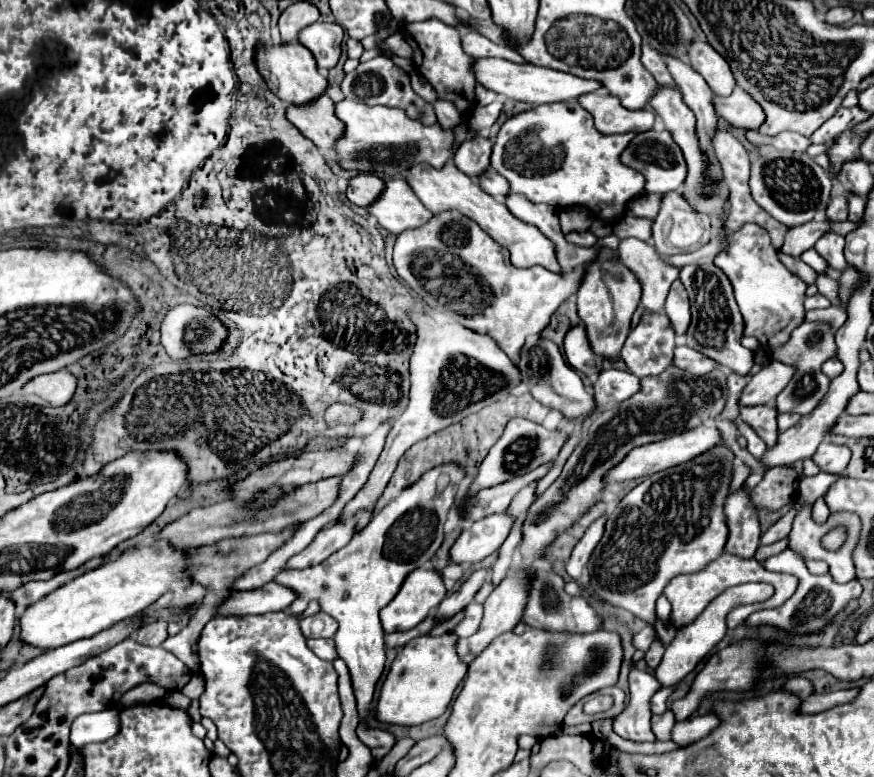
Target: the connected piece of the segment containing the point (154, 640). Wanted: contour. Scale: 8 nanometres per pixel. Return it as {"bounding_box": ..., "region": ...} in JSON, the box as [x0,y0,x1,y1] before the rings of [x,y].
{"bounding_box":[134,621,168,647],"region":[[[152,621],[152,625],[142,625],[142,629],[138,629],[138,633],[134,633],[134,637],[142,645],[158,647],[168,637],[168,633],[166,633],[166,621]]]}

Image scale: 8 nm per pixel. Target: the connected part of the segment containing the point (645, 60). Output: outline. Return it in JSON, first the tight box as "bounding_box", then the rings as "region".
{"bounding_box":[642,47,678,89],"region":[[[642,47],[642,65],[654,75],[654,79],[656,79],[660,85],[678,89],[678,85],[674,83],[674,79],[670,77],[670,73],[668,73],[668,69],[666,69],[666,63],[664,63],[662,55],[660,55],[656,49],[652,49],[652,47]]]}

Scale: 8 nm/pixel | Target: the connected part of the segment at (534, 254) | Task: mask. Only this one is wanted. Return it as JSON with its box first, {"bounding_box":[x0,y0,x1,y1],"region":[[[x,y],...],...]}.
{"bounding_box":[408,161,560,273],"region":[[[448,161],[442,169],[430,169],[430,165],[414,165],[410,169],[412,177],[408,177],[410,187],[414,189],[414,193],[418,195],[418,199],[424,203],[426,209],[430,209],[432,213],[442,213],[442,211],[458,211],[466,217],[470,217],[472,221],[476,221],[496,243],[500,243],[502,247],[506,247],[510,251],[512,263],[514,267],[532,267],[532,265],[542,265],[552,273],[560,273],[560,265],[556,261],[556,249],[554,243],[548,241],[548,237],[544,237],[538,229],[534,229],[532,225],[526,225],[522,221],[518,221],[516,217],[512,217],[512,213],[506,209],[506,205],[502,201],[496,201],[494,197],[490,197],[488,193],[484,193],[480,189],[480,185],[468,177],[466,173],[462,173],[453,161]]]}

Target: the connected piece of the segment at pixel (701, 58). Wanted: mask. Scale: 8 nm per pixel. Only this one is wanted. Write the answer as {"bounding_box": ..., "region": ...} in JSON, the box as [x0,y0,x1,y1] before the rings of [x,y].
{"bounding_box":[688,39,736,97],"region":[[[696,39],[694,45],[690,45],[688,61],[704,77],[704,81],[708,83],[708,87],[714,93],[728,97],[732,93],[732,89],[736,87],[736,81],[734,81],[734,75],[732,75],[728,63],[706,41]]]}

